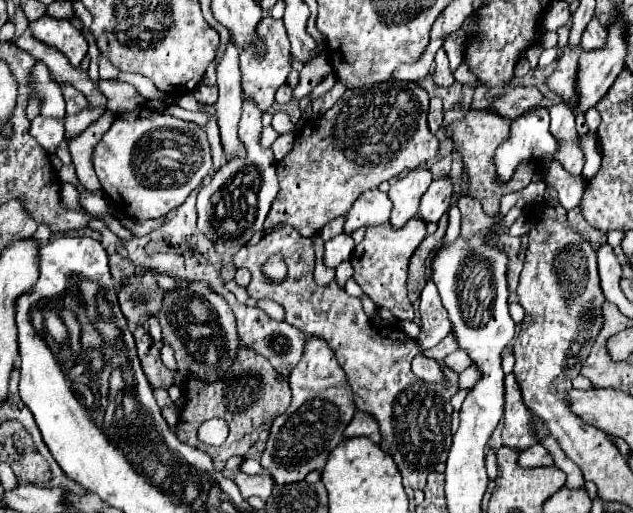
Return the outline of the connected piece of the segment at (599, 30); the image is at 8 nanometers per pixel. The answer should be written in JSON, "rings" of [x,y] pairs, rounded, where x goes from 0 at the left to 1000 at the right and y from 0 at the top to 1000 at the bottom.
{"rings":[[[937,35],[934,47],[927,47],[927,58],[921,66],[921,82],[918,82],[921,97],[934,101],[934,97],[943,97],[943,94],[953,94],[956,78],[959,78],[959,55],[949,51],[943,43],[943,35]]]}

